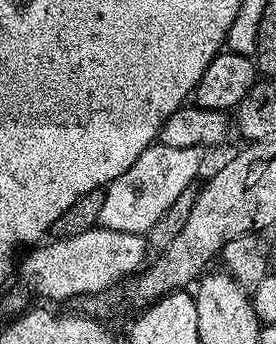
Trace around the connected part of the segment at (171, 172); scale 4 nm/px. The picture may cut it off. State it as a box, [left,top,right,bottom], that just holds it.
[98,143,202,234]

